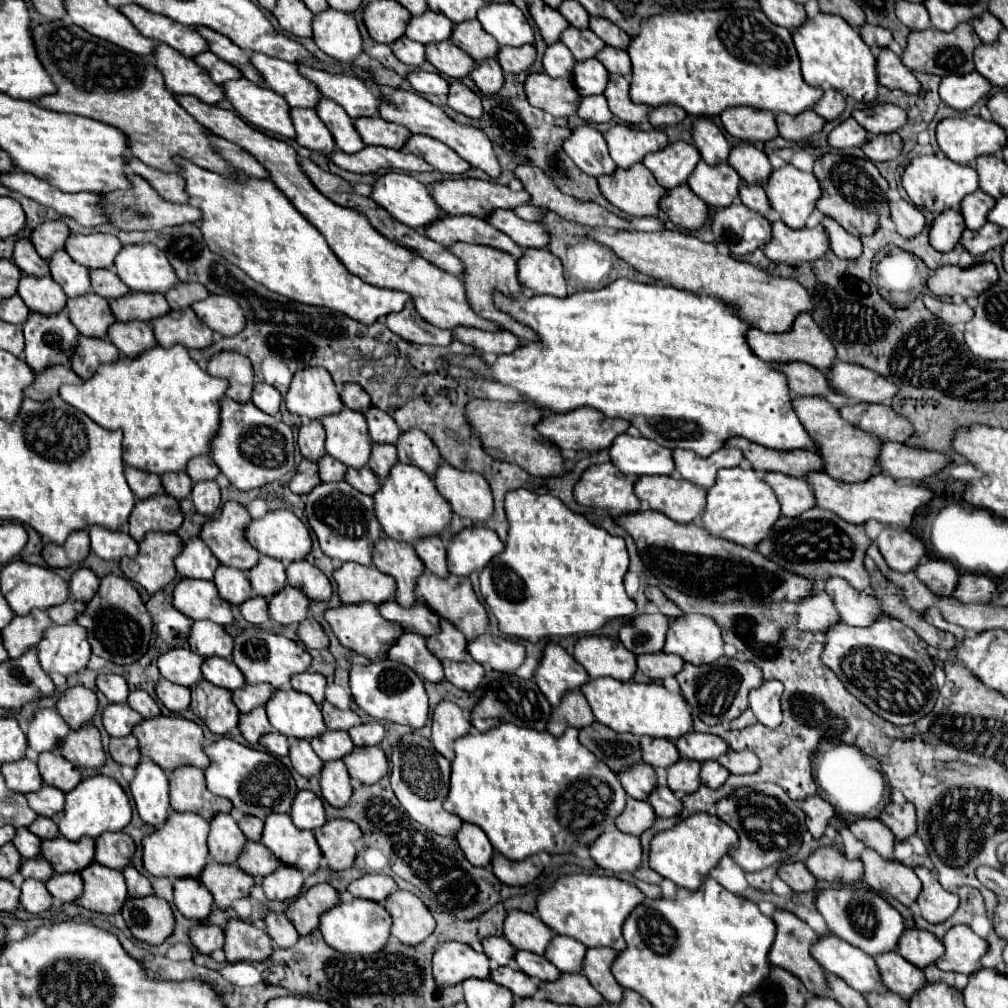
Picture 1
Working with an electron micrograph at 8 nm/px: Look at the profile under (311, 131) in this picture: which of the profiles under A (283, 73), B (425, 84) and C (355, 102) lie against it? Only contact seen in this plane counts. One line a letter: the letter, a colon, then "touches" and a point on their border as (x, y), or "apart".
A: touches (303, 107)
B: apart
C: apart

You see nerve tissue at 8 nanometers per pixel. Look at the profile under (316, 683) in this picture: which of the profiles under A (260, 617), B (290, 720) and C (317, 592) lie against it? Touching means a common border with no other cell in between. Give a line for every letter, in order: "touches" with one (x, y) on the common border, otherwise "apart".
A: apart
B: touches (307, 695)
C: apart

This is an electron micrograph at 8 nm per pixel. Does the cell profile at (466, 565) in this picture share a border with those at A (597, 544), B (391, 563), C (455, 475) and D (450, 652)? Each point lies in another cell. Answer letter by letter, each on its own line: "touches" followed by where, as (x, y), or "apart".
A: touches (493, 558)
B: apart
C: touches (476, 524)
D: apart

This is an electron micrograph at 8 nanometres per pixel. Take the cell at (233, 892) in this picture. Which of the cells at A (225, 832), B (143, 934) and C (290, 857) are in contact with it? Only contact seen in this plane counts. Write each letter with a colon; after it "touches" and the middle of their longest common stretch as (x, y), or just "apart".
A: touches (224, 863)
B: apart
C: apart

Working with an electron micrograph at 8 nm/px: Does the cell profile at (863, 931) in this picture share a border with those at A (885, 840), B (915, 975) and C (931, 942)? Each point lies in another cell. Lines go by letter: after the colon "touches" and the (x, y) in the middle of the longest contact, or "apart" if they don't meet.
A: apart
B: touches (885, 952)
C: touches (899, 939)

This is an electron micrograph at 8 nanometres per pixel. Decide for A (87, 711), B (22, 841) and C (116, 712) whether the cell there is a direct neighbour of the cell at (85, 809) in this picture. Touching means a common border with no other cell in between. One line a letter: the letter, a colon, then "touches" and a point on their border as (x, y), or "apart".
A: apart
B: apart
C: apart

